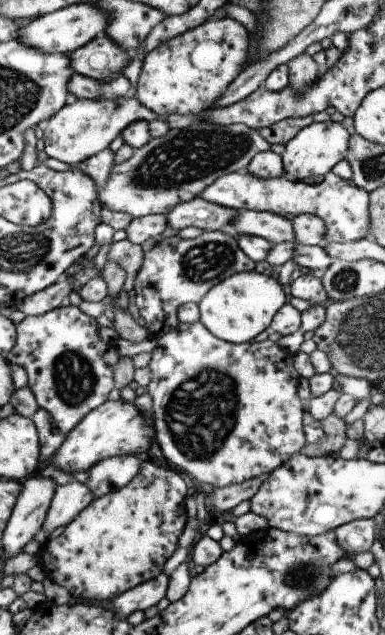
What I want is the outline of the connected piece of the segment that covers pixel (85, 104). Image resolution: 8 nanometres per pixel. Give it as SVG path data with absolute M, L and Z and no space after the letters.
M132 94L127 97L116 99L76 99L69 102L60 112L57 112L50 120L42 126L44 129L45 148L44 153L48 157L66 162L69 165L77 165L79 162L94 156L100 150L107 148L108 144L120 133L124 132L126 126L134 121L146 121L149 123L154 119L161 118L170 129L183 129L194 121L203 120L210 109L200 115L166 115L159 117L152 110L141 105Z

